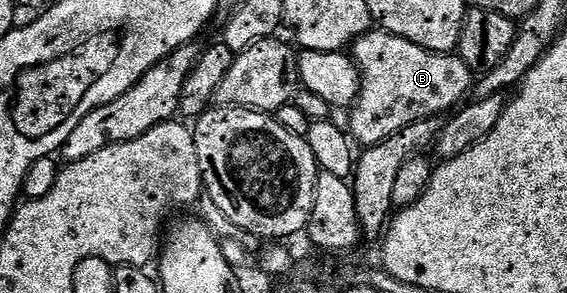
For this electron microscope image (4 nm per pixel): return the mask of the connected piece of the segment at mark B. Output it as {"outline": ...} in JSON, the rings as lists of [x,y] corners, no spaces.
{"outline":[[[370,31],[356,39],[353,44],[353,56],[356,65],[359,66],[359,74],[363,76],[363,82],[359,98],[349,113],[349,133],[358,144],[360,141],[360,146],[363,147],[381,143],[389,135],[409,127],[409,123],[417,123],[426,117],[438,117],[454,110],[473,85],[473,74],[458,55],[431,53],[417,43],[409,43],[409,39],[393,37],[386,31],[378,32]]]}

